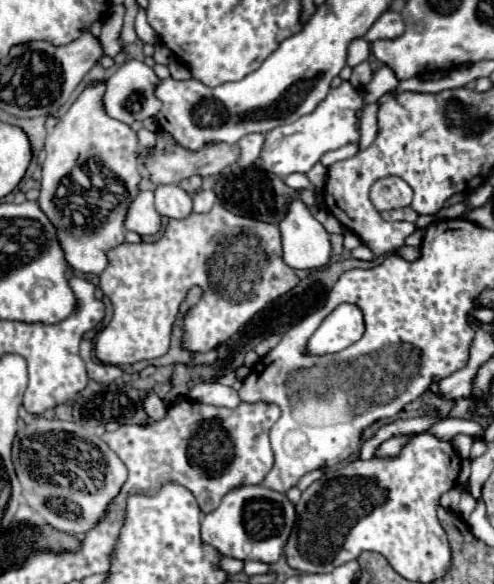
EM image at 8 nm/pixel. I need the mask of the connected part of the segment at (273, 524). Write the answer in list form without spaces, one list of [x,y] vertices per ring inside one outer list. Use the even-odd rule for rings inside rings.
[[[261,484],[231,490],[221,504],[203,516],[201,534],[207,544],[217,548],[223,556],[239,560],[261,560],[273,564],[283,554],[285,542],[295,522],[295,506],[283,492],[275,492]]]

